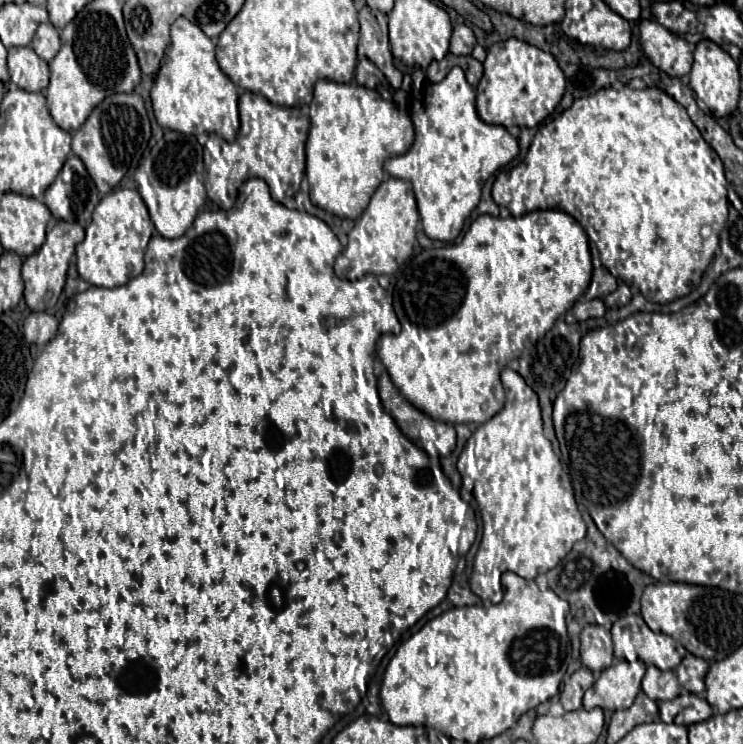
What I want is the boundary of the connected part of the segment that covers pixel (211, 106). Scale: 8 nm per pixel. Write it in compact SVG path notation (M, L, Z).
M180 17L172 25L172 41L156 73L152 85L152 107L160 127L180 133L216 133L226 141L234 141L240 129L238 91L236 85L220 71L215 45L202 29Z

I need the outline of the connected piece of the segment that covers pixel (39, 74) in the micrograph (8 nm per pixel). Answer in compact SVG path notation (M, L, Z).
M10 47L8 69L12 83L26 91L44 91L48 87L48 63L32 47Z

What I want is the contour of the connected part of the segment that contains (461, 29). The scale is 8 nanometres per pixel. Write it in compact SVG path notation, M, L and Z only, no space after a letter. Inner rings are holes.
M464 23L456 24L450 39L450 53L454 55L470 55L476 45L476 37L472 29Z

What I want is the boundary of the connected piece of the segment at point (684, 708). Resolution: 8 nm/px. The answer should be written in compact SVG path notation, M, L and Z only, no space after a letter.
M682 691L674 701L660 703L660 719L666 724L694 725L714 715L710 703L694 693Z

